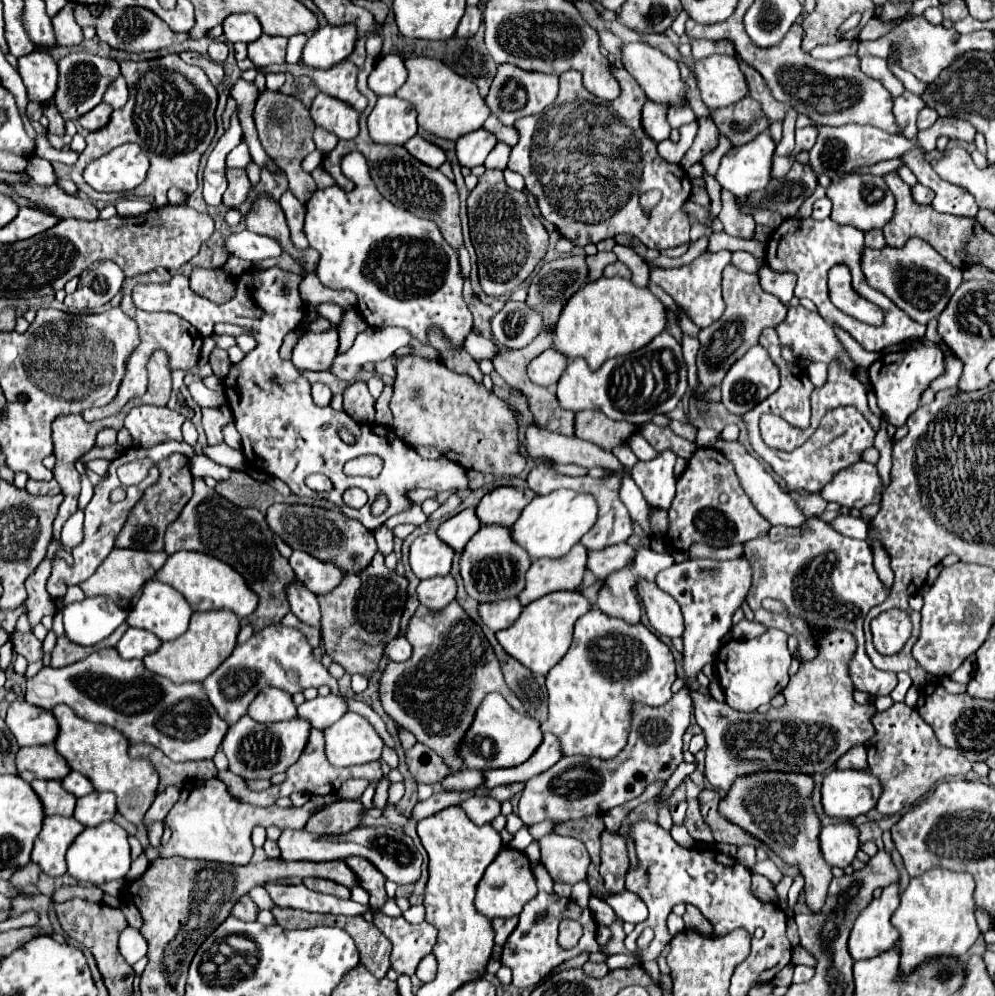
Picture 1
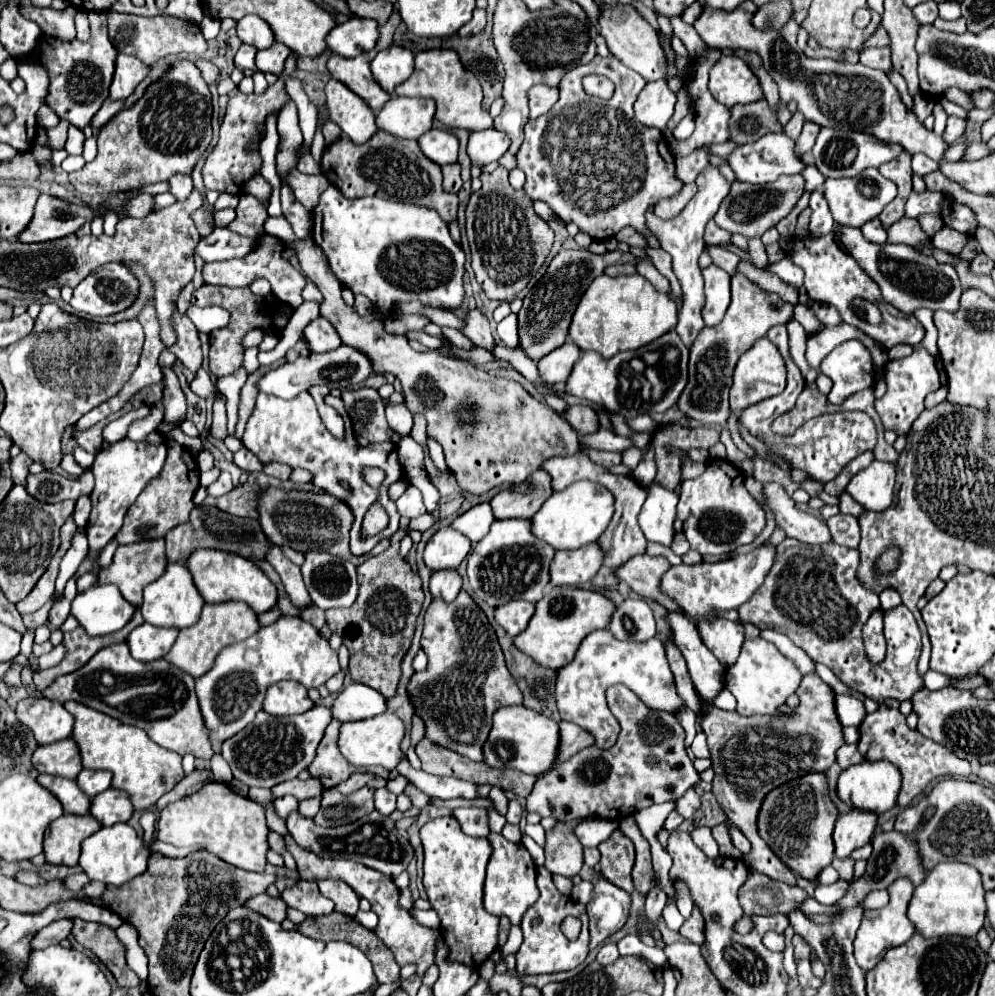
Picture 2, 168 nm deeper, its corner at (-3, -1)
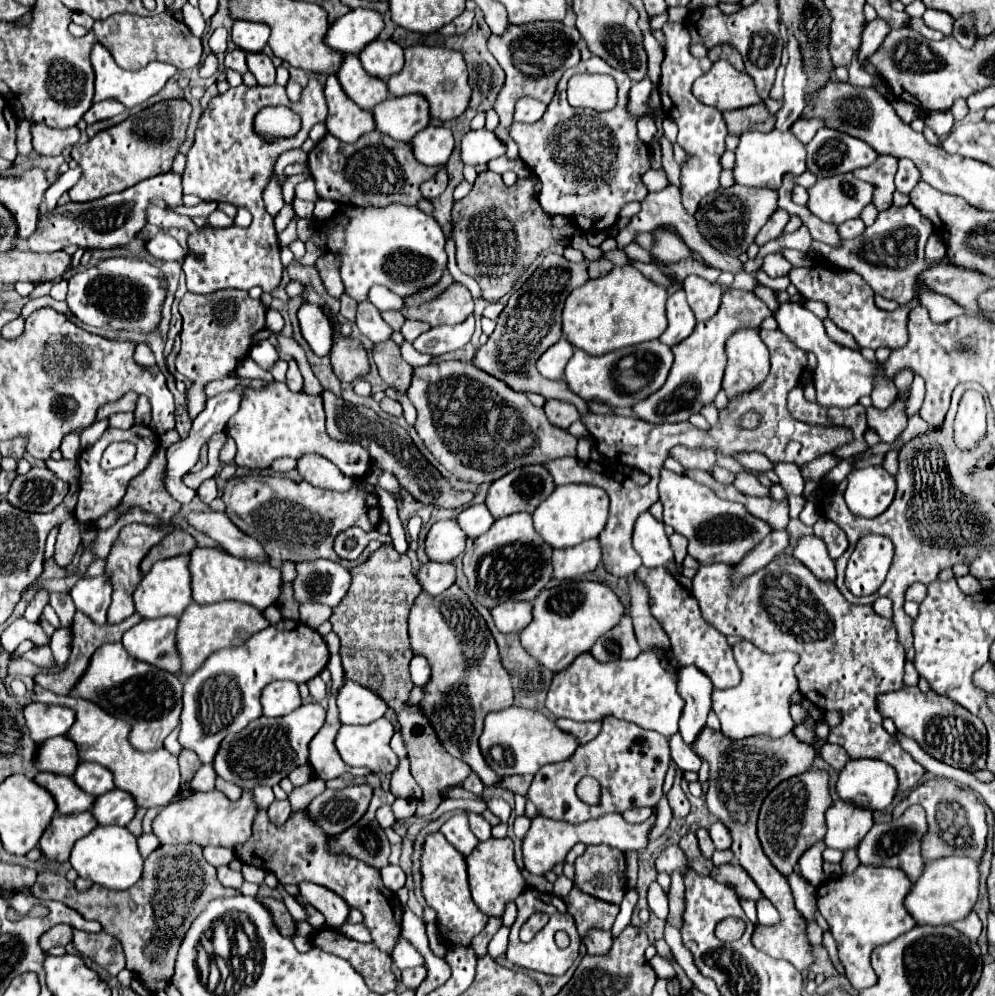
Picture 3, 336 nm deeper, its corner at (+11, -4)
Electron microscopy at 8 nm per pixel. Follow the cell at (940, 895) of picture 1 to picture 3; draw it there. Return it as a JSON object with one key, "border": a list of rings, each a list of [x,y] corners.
{"border":[[[948,856],[928,862],[922,876],[908,892],[904,906],[918,926],[948,926],[968,916],[978,898],[978,864],[966,856]]]}

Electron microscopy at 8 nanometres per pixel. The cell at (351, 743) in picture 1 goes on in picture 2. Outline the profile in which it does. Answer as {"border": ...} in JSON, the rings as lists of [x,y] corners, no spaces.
{"border":[[[382,713],[380,717],[344,723],[340,729],[338,745],[340,745],[342,755],[356,767],[382,765],[388,771],[392,771],[404,759],[404,751],[400,747],[402,739],[404,739],[404,721],[400,717],[396,717],[394,713]]]}

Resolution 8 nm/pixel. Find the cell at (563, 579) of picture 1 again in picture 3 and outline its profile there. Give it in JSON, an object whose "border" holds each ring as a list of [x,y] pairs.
{"border":[[[586,540],[572,548],[562,548],[552,552],[552,566],[554,566],[554,578],[556,580],[574,580],[582,574],[588,574],[596,570],[600,564],[600,544],[598,540]]]}

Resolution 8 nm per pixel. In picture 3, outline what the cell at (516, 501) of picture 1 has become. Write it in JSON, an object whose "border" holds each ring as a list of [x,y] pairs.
{"border":[[[540,464],[522,466],[496,480],[486,496],[490,514],[498,520],[514,512],[534,512],[554,490],[548,470]]]}

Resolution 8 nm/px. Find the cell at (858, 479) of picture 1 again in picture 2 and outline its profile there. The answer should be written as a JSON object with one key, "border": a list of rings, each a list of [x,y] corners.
{"border":[[[874,461],[870,467],[858,471],[848,483],[846,491],[866,509],[884,511],[894,501],[896,465]]]}

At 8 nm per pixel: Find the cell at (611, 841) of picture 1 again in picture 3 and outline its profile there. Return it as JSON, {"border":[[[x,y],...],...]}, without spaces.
{"border":[[[586,846],[586,852],[574,862],[576,884],[600,900],[620,904],[626,892],[624,854],[610,846]]]}

